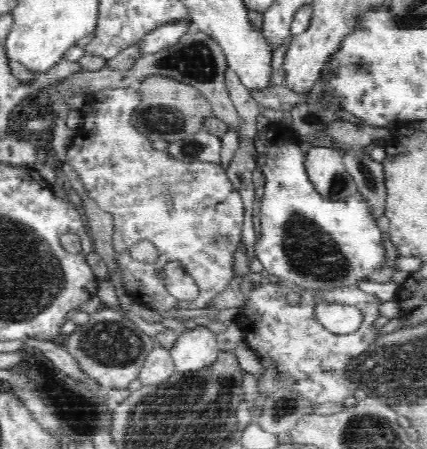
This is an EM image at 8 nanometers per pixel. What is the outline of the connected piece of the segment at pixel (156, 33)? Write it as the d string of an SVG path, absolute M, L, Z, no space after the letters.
M181 18L181 20L157 26L155 30L151 30L140 40L140 53L145 56L145 54L155 54L155 52L159 52L163 48L169 48L189 32L191 29L189 26L191 26L189 18Z

